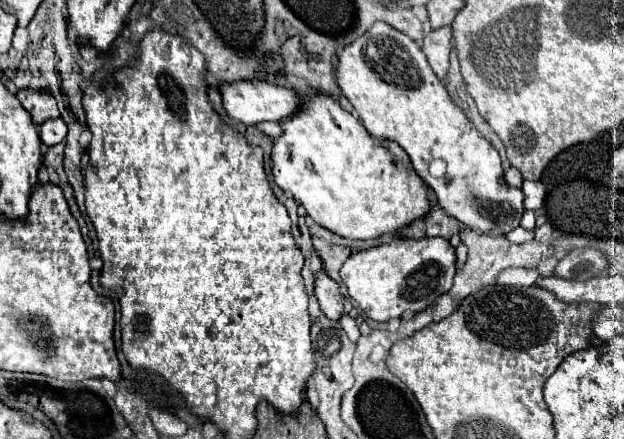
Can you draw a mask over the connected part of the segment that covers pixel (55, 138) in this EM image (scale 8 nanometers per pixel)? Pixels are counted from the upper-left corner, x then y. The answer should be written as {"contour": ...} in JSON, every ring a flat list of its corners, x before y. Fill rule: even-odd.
{"contour":[[54,118,54,120,46,120,42,126,40,126,40,138,44,144,48,146,54,146,58,142,62,142,66,136,66,124,62,118]]}

